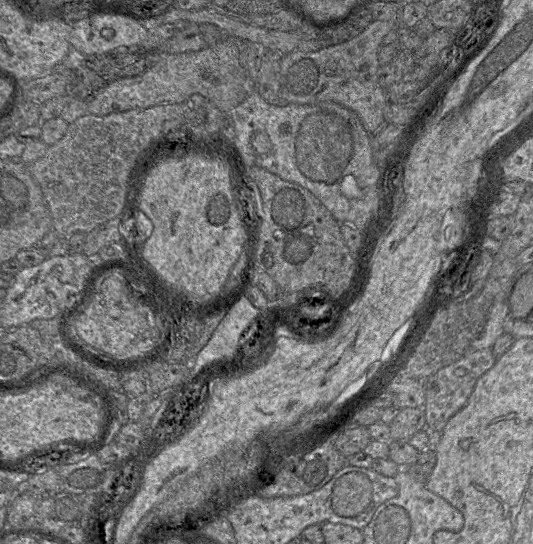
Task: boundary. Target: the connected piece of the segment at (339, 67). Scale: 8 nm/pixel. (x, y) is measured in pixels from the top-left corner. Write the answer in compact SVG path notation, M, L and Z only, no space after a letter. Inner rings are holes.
M373 20L358 35L343 43L321 47L315 52L295 50L282 55L280 60L280 85L288 103L314 104L332 101L354 111L365 130L377 133L384 125L387 91L378 80L378 51L383 38L396 28L395 23Z

